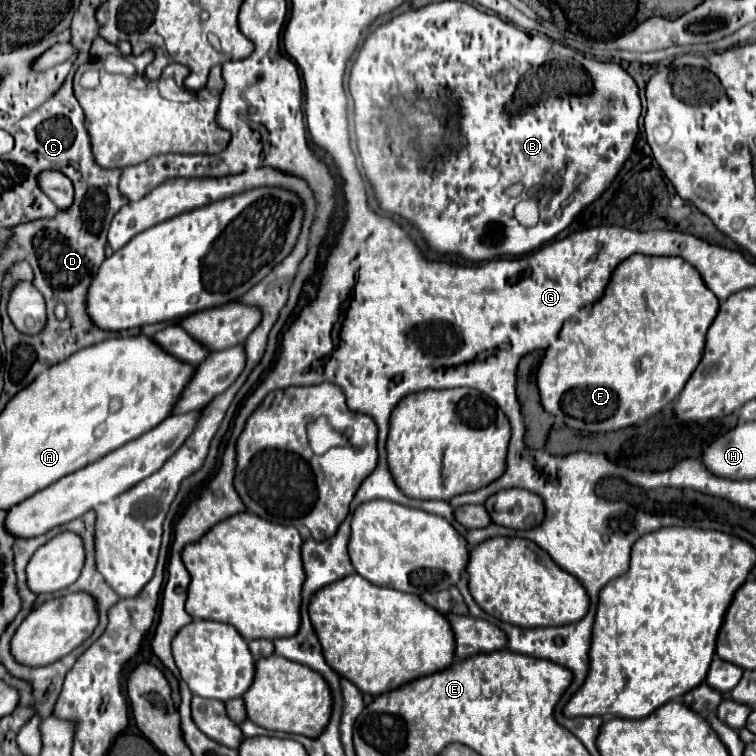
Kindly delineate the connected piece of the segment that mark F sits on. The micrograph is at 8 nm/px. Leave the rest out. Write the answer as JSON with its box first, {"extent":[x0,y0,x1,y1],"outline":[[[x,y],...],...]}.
{"extent":[536,256,718,434],"outline":[[[628,256],[616,266],[604,296],[592,306],[582,308],[578,316],[568,318],[558,340],[548,346],[536,376],[544,410],[568,428],[590,434],[612,432],[648,420],[678,396],[682,384],[686,384],[690,372],[698,366],[706,328],[710,328],[716,312],[718,298],[704,286],[698,270],[686,260],[674,256]]]}

